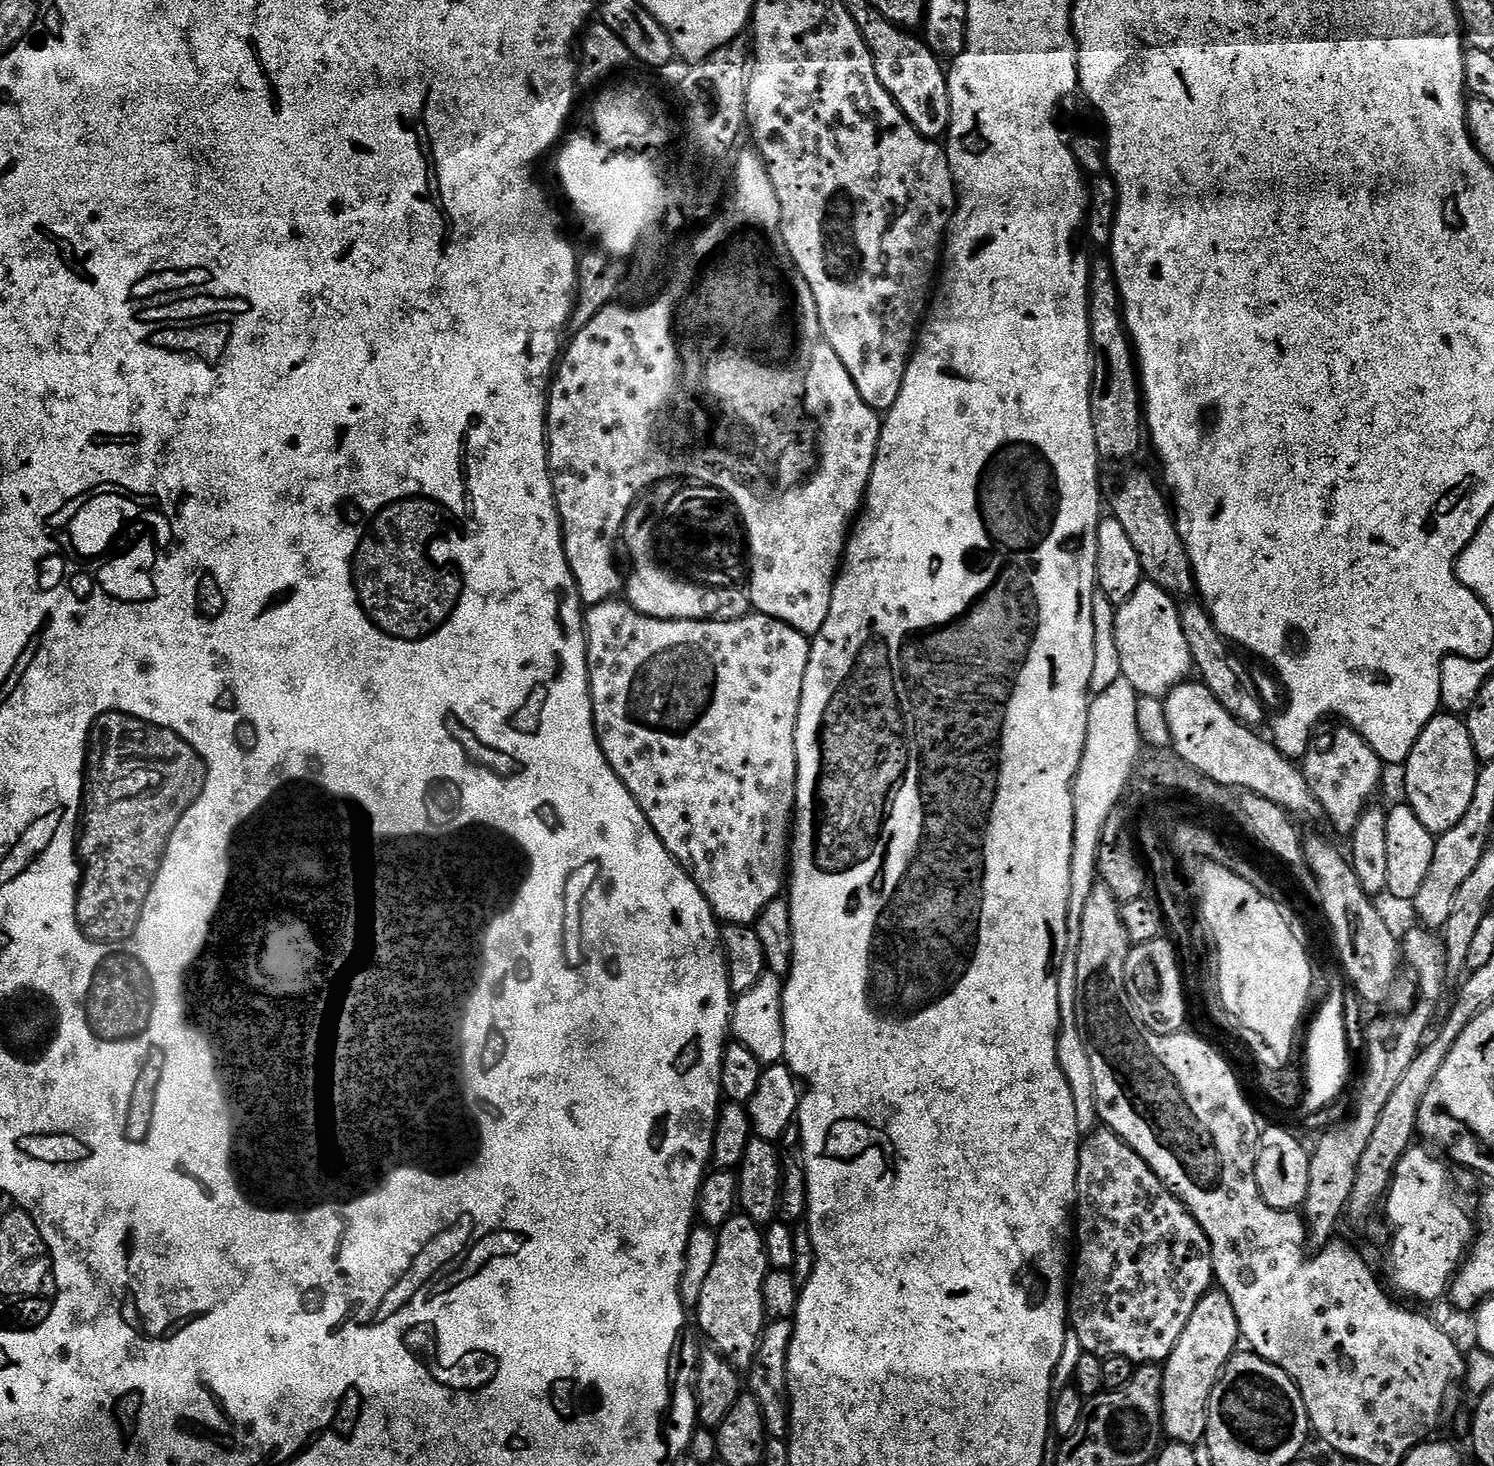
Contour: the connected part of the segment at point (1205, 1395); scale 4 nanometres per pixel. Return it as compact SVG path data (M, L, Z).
M1219 1290L1207 1292L1198 1306L1194 1306L1194 1314L1190 1314L1190 1322L1186 1322L1186 1330L1182 1330L1182 1338L1178 1338L1162 1364L1162 1432L1169 1441L1193 1446L1203 1441L1204 1431L1208 1428L1210 1394L1228 1360L1236 1355L1241 1340L1238 1314L1234 1314L1228 1295Z

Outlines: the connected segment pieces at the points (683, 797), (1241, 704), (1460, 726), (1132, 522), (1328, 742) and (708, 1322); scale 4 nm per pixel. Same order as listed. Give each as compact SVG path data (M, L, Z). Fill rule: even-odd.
M620 598L593 604L585 611L584 635L588 638L588 685L592 695L592 717L596 723L600 749L602 754L606 754L606 762L610 762L614 774L618 774L626 790L630 790L668 853L686 869L698 890L702 890L716 917L729 924L755 925L765 906L785 891L786 877L790 872L790 833L794 828L798 774L796 727L802 702L802 682L806 678L808 665L809 637L774 617L759 614L749 614L737 620L659 620L640 613Z
M1184 602L1179 605L1180 621L1182 622L1182 635L1186 637L1186 646L1190 646L1190 654L1192 655L1192 663L1195 671L1200 671L1199 679L1214 694L1214 698L1218 698L1218 702L1223 708L1229 712L1235 720L1249 726L1260 726L1264 720L1264 708L1260 705L1260 700L1256 697L1256 684L1252 681L1250 673L1244 669L1244 664L1238 657L1232 656L1233 649L1230 647L1229 641L1224 639L1223 634L1218 630L1218 626L1212 620L1212 615L1208 613L1208 609L1203 603L1188 604L1192 602Z
M1438 714L1424 727L1418 742L1410 750L1402 765L1404 792L1408 807L1418 814L1418 822L1434 834L1458 826L1462 814L1470 810L1470 798L1474 798L1478 761L1470 734L1463 719L1456 714Z
M1148 472L1126 473L1112 492L1111 515L1122 522L1134 550L1138 550L1138 562L1142 562L1147 583L1156 584L1173 598L1188 598L1196 592L1196 575L1192 573L1190 554L1182 542L1182 534L1178 534L1169 497L1161 488Z
M1332 722L1329 728L1320 726L1312 733L1312 741L1308 744L1308 753L1302 758L1302 771L1306 778L1306 786L1310 786L1310 794L1320 803L1320 812L1328 815L1328 820L1344 834L1350 834L1358 826L1358 818L1373 803L1372 795L1380 788L1380 779L1386 771L1385 765L1370 745L1343 722Z
M743 1214L731 1216L718 1230L716 1238L718 1254L714 1254L714 1266L710 1266L710 1274L706 1274L706 1286L702 1286L702 1298L694 1309L696 1320L709 1340L711 1351L718 1353L726 1362L730 1362L737 1370L751 1368L756 1357L756 1347L760 1345L760 1335L764 1332L766 1317L762 1302L762 1286L766 1274L770 1270L764 1234L761 1225Z

